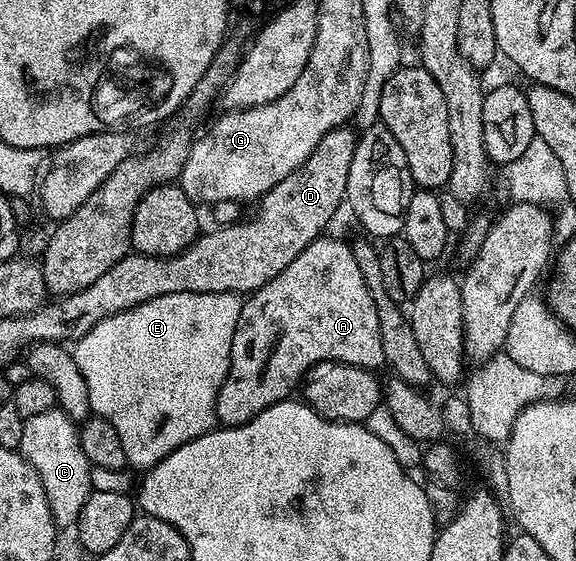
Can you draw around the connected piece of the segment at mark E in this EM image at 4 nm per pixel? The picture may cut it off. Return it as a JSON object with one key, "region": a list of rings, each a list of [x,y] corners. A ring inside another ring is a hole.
{"region":[[[170,293],[101,319],[74,342],[73,356],[88,388],[90,412],[113,423],[133,470],[151,469],[165,455],[216,428],[215,404],[231,366],[233,331],[244,298],[238,293]]]}

